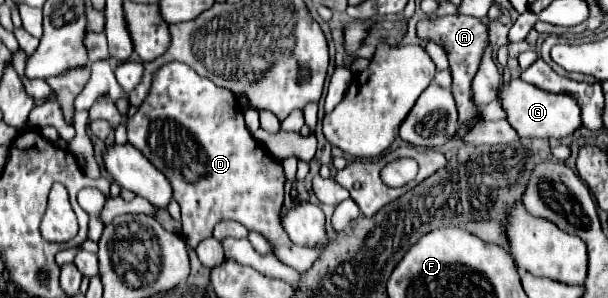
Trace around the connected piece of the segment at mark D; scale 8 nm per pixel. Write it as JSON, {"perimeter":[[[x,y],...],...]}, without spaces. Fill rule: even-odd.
{"perimeter":[[[168,63],[156,71],[152,91],[140,109],[130,117],[128,125],[128,141],[142,151],[142,155],[166,175],[174,189],[174,199],[182,207],[182,237],[188,245],[196,247],[202,239],[212,237],[212,229],[216,223],[234,220],[242,223],[248,231],[258,231],[274,245],[272,253],[288,267],[296,271],[306,271],[318,259],[318,251],[298,247],[282,229],[280,211],[284,203],[284,169],[282,165],[262,147],[252,133],[244,125],[242,109],[228,89],[214,85],[210,79],[200,77],[186,63]]]}

